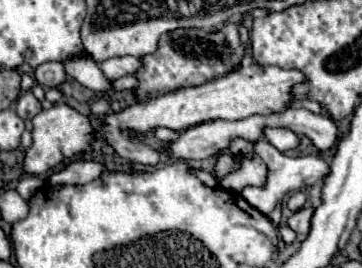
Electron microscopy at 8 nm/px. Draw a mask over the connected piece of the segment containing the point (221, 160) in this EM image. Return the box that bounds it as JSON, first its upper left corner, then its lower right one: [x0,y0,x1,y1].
[214,153,238,181]

